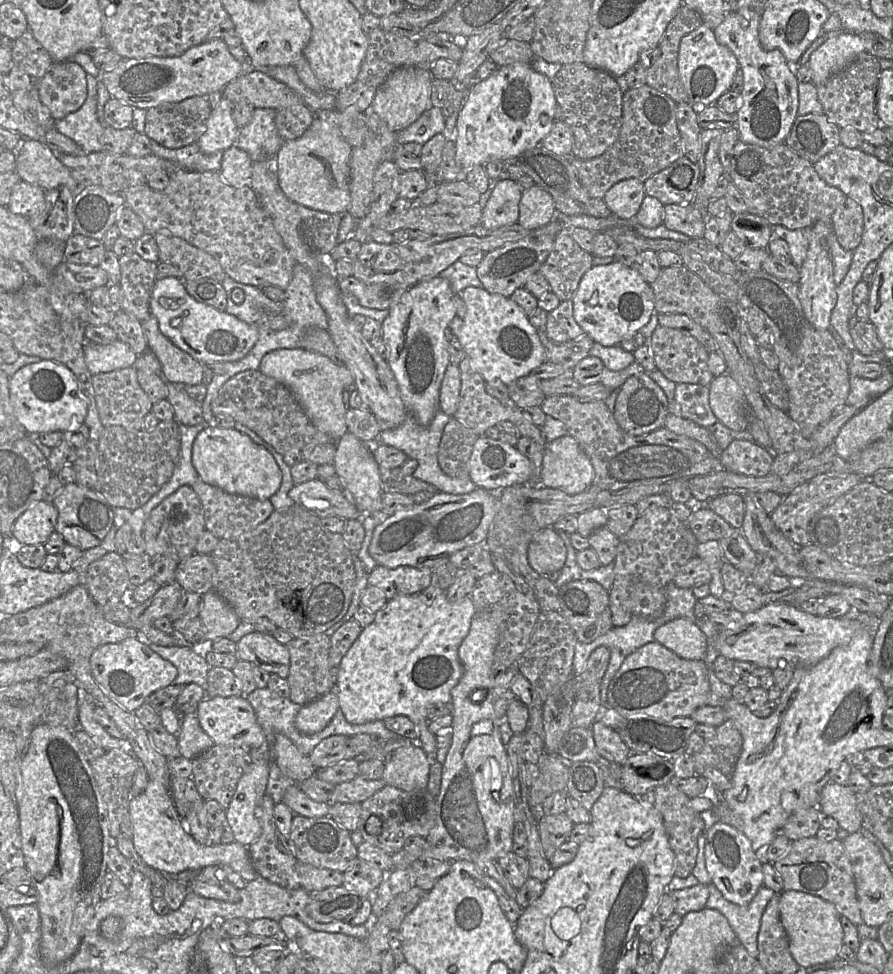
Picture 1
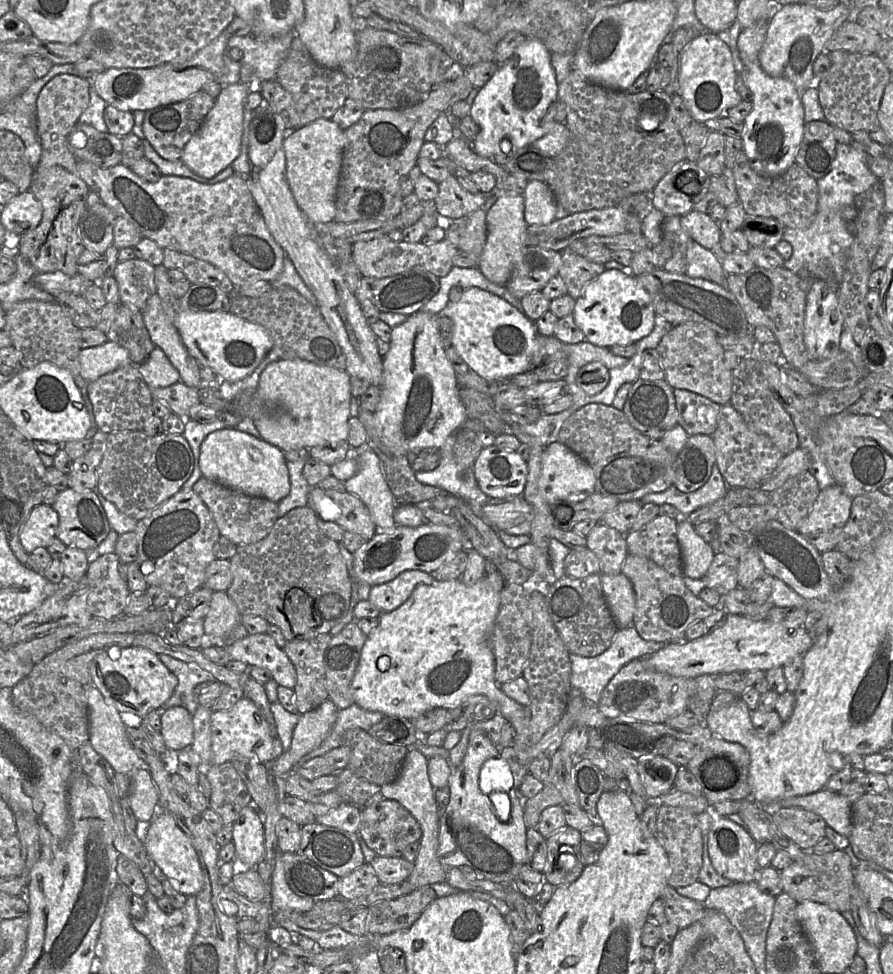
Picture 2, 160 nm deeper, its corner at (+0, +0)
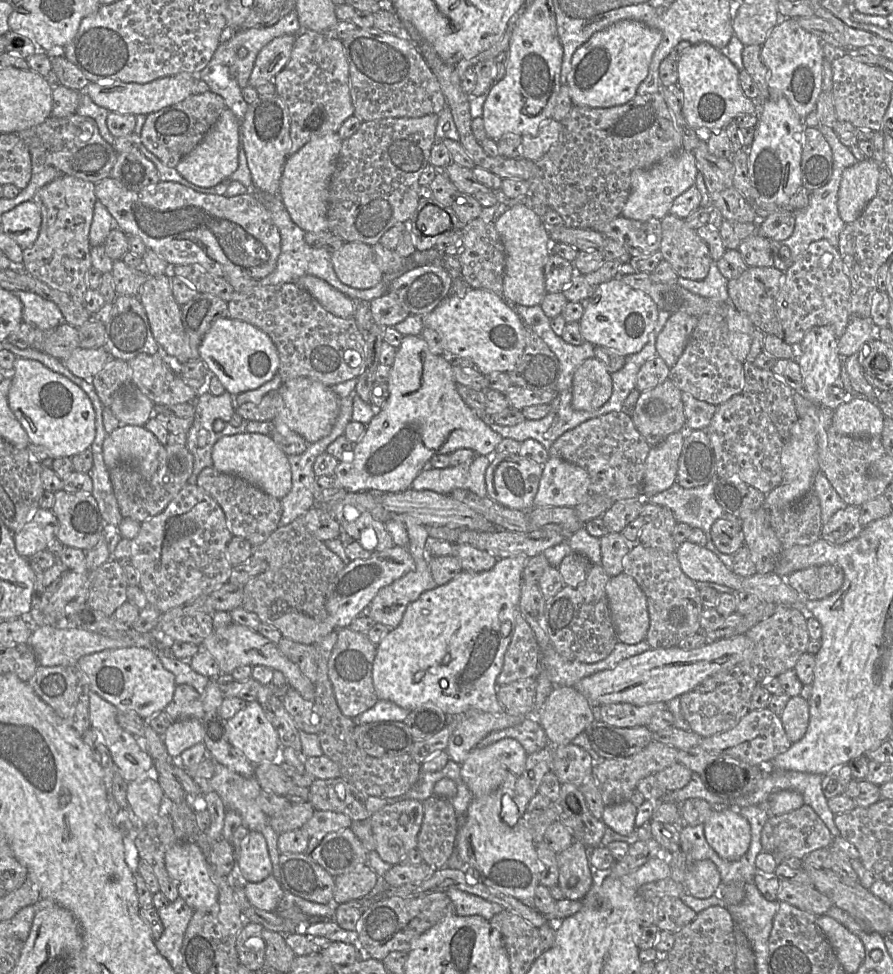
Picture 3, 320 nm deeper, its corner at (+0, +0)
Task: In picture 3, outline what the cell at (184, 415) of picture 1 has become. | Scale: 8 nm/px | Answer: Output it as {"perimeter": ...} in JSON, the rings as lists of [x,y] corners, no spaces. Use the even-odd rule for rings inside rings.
{"perimeter":[[[139,354],[126,361],[131,369],[131,384],[154,404],[174,405],[193,402],[197,391],[190,388],[159,354]]]}

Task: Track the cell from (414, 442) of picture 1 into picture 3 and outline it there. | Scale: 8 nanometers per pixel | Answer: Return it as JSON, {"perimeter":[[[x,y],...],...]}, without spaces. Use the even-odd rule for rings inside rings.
{"perimeter":[[[476,455],[471,463],[431,470],[422,470],[411,488],[450,495],[455,489],[467,489],[480,497],[487,496],[485,471],[492,456]]]}

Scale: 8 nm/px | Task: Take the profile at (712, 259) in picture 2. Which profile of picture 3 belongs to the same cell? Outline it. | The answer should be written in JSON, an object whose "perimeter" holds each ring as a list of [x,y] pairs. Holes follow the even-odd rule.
{"perimeter":[[[714,260],[710,264],[708,275],[703,280],[677,278],[677,283],[690,292],[722,302],[729,302],[728,281],[721,274]]]}

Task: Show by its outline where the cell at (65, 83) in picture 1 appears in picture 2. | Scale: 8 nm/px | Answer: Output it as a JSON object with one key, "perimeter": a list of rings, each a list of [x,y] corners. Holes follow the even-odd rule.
{"perimeter":[[[62,73],[50,79],[37,97],[37,134],[42,146],[42,156],[34,169],[30,190],[42,206],[42,219],[39,225],[20,235],[22,254],[38,273],[61,271],[69,276],[78,273],[78,258],[85,249],[79,235],[79,221],[87,207],[86,199],[90,188],[79,176],[77,160],[69,150],[66,138],[79,117],[89,105],[89,90],[92,80],[77,75]]]}

